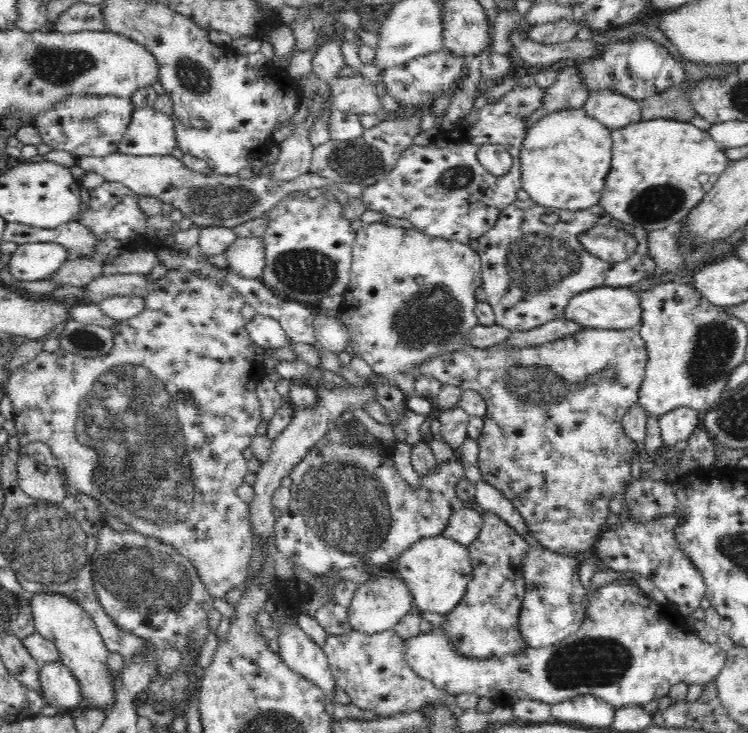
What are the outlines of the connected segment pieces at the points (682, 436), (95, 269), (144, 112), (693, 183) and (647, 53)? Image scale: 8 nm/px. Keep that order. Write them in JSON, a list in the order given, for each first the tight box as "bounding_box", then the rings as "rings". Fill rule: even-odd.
[{"bounding_box":[659,406,698,449],"rings":[[[676,406],[659,416],[659,427],[665,449],[688,439],[698,429],[698,410],[691,406]]]},{"bounding_box":[40,257,102,286],"rings":[[[82,257],[75,260],[66,259],[60,268],[56,268],[52,274],[40,279],[46,279],[48,282],[59,284],[59,286],[86,286],[95,278],[100,277],[102,265],[98,261],[90,261],[90,259]]]},{"bounding_box":[118,107,176,156],"rings":[[[134,107],[118,142],[118,151],[132,156],[166,156],[176,144],[172,119],[154,107]]]},{"bounding_box":[596,118,729,230],"rings":[[[665,118],[641,119],[611,132],[614,146],[611,150],[610,166],[596,205],[610,218],[624,224],[640,226],[644,230],[667,227],[672,229],[678,220],[687,216],[700,202],[705,192],[712,188],[729,161],[723,148],[718,146],[709,131],[703,131],[689,121]]]},{"bounding_box":[579,37,689,101],"rings":[[[640,37],[627,42],[620,41],[608,45],[606,50],[596,60],[579,63],[582,78],[586,80],[590,92],[597,89],[614,89],[640,101],[661,94],[671,86],[680,86],[689,78],[683,62],[675,60],[664,45],[651,39]]]}]

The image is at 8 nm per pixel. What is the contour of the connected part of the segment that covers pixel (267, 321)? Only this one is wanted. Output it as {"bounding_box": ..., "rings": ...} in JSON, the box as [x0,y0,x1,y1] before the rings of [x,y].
{"bounding_box":[245,315,293,350],"rings":[[[256,315],[245,324],[252,342],[264,350],[271,348],[280,350],[282,347],[292,347],[293,340],[285,333],[278,320],[262,315]]]}

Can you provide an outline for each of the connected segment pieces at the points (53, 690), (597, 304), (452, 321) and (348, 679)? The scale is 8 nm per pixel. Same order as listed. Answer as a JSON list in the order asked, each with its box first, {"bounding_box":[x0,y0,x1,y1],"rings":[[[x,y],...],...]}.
[{"bounding_box":[38,660,80,711],"rings":[[[59,660],[39,665],[38,682],[40,691],[45,696],[55,698],[62,711],[74,708],[80,703],[78,683]]]},{"bounding_box":[565,286,643,330],"rings":[[[603,286],[574,296],[565,308],[565,318],[577,325],[596,329],[628,330],[639,328],[643,319],[642,297],[633,286]]]},{"bounding_box":[336,222,481,396],"rings":[[[386,222],[364,223],[362,227],[356,231],[356,237],[352,244],[351,256],[351,272],[348,286],[342,292],[343,302],[336,317],[349,332],[350,346],[352,346],[353,354],[360,356],[367,366],[373,370],[374,377],[380,378],[383,381],[391,382],[398,388],[402,389],[407,396],[414,395],[413,387],[413,370],[416,367],[427,365],[436,357],[443,357],[445,354],[458,352],[460,349],[467,348],[470,345],[470,335],[472,329],[479,325],[476,314],[474,314],[474,290],[481,286],[481,262],[477,256],[477,251],[468,248],[466,244],[455,241],[448,241],[444,238],[430,237],[415,227],[401,228],[394,224],[386,224]]]},{"bounding_box":[322,629,457,717],"rings":[[[394,629],[368,635],[358,631],[344,634],[327,634],[322,648],[327,654],[332,678],[350,697],[350,703],[370,710],[379,717],[399,715],[400,712],[425,711],[434,714],[438,707],[457,715],[457,695],[436,688],[432,682],[418,677],[402,659],[401,636]]]}]

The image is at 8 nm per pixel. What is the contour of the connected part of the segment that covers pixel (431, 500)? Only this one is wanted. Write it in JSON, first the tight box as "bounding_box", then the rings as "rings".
{"bounding_box":[275,431,465,576],"rings":[[[332,431],[330,436],[326,435],[310,447],[291,478],[291,502],[275,524],[275,547],[277,552],[314,576],[352,566],[360,569],[362,564],[384,569],[385,564],[398,558],[420,537],[441,534],[452,514],[465,505],[454,491],[458,482],[465,478],[463,467],[457,464],[454,456],[446,464],[439,464],[434,475],[424,477],[421,487],[411,488],[399,475],[392,456],[381,453],[381,448],[353,448],[343,442],[338,431]]]}

